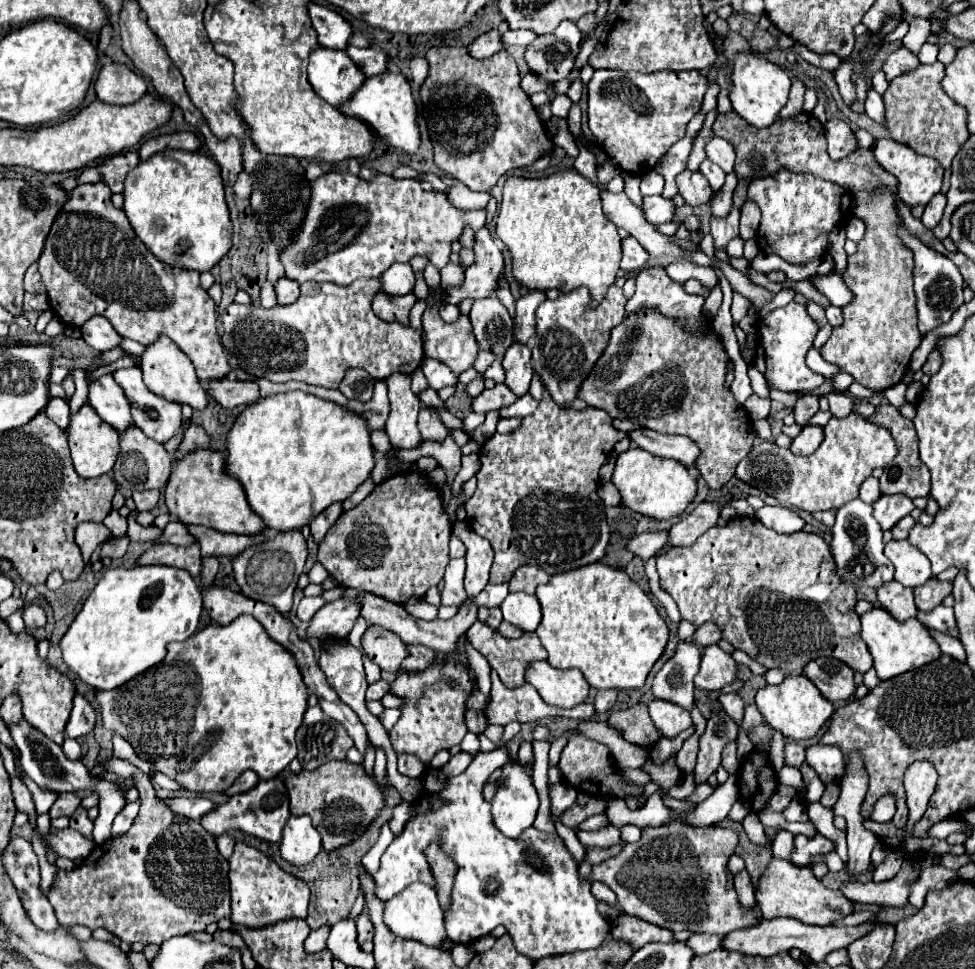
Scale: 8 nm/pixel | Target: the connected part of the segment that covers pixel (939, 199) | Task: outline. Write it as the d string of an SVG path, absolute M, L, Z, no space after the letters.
M940 192L936 198L930 200L930 204L926 206L924 210L924 216L922 216L922 224L928 228L928 230L934 230L940 220L942 220L942 214L944 214L944 208L946 208L946 196Z

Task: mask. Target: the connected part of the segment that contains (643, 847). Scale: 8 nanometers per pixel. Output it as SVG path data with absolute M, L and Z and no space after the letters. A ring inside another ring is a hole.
M672 820L660 828L644 828L642 838L634 844L626 844L620 854L606 860L601 864L592 866L593 880L600 881L609 886L617 897L614 907L598 902L598 910L606 918L616 918L620 912L638 916L650 924L672 932L708 932L708 934L728 934L762 920L760 912L754 908L744 908L736 900L736 890L732 884L732 874L728 870L728 858L734 854L738 844L738 834L730 828L720 826L706 826L706 828L692 828L680 820ZM622 869L622 885L618 883L616 874Z

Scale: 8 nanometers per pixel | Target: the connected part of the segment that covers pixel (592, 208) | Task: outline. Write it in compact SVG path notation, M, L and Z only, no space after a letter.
M574 168L540 180L510 176L504 184L496 236L512 256L512 274L520 286L528 290L558 288L560 292L586 286L592 298L588 306L604 300L604 292L614 284L620 268L620 236L602 212L600 188Z

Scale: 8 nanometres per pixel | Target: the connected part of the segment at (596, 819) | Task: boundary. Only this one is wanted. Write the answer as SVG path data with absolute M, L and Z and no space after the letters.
M601 813L598 815L594 815L584 822L582 822L576 829L575 832L579 830L585 830L585 831L592 831L592 830L598 830L602 827L608 826L610 823L608 822L608 819L606 818L605 814Z

